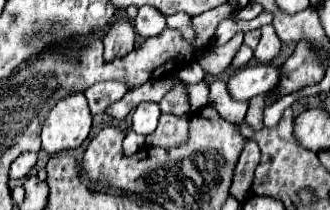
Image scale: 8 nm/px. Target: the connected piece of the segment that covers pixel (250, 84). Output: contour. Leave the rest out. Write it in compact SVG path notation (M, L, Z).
M248 65L238 69L230 81L228 91L236 101L248 101L260 93L272 91L282 79L282 67L274 65Z

